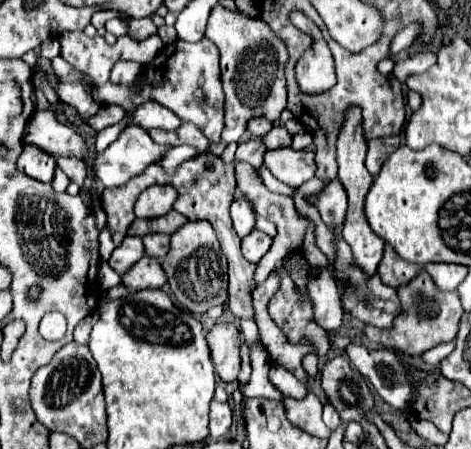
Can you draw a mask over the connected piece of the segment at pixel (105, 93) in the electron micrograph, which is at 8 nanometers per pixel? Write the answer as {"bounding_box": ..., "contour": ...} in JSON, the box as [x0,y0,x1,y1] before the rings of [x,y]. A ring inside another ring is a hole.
{"bounding_box":[93,38,223,142],"contour":[[[201,38],[195,44],[177,40],[167,44],[157,58],[153,58],[141,74],[129,84],[107,82],[103,88],[93,88],[93,98],[99,104],[117,104],[123,110],[133,110],[145,102],[157,102],[177,114],[183,122],[193,122],[211,142],[221,140],[223,130],[223,88],[219,78],[219,50],[217,46]],[[201,92],[201,100],[195,96]]]}

